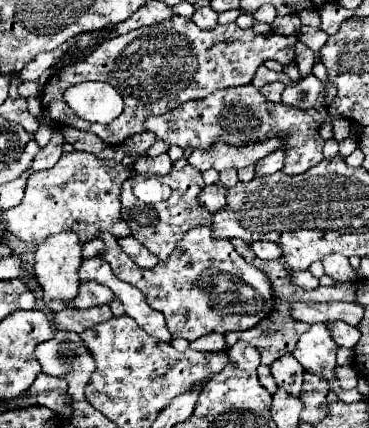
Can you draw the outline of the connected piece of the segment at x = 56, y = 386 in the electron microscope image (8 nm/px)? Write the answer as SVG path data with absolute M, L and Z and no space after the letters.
M38 374L34 384L26 392L22 392L22 396L30 398L34 394L44 394L44 392L52 392L52 390L62 390L64 392L66 384L62 380L58 380L58 378L52 378L52 376L46 376L46 374Z

